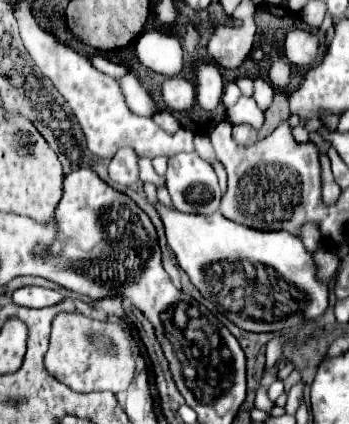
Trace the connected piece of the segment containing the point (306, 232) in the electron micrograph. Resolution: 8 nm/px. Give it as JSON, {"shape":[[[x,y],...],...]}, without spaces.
{"shape":[[[305,222],[301,224],[301,240],[305,244],[307,250],[315,252],[319,248],[319,242],[321,242],[321,232],[319,232],[319,226],[315,222]]]}

